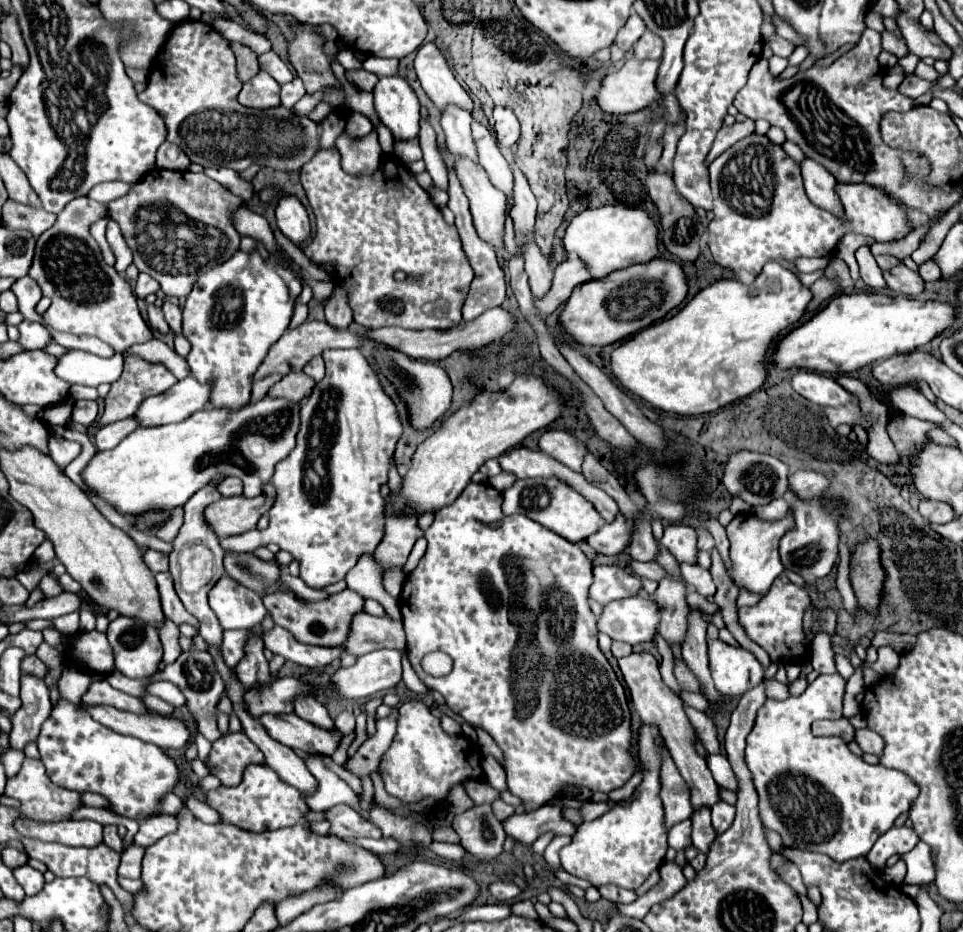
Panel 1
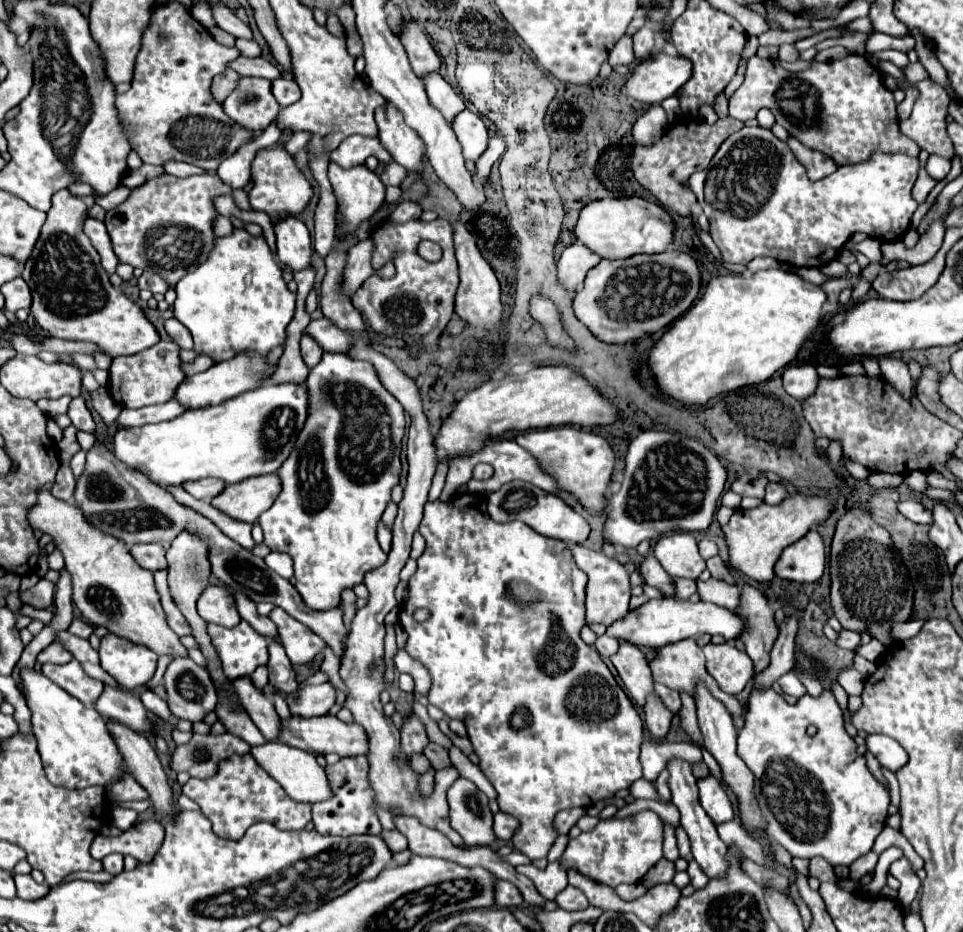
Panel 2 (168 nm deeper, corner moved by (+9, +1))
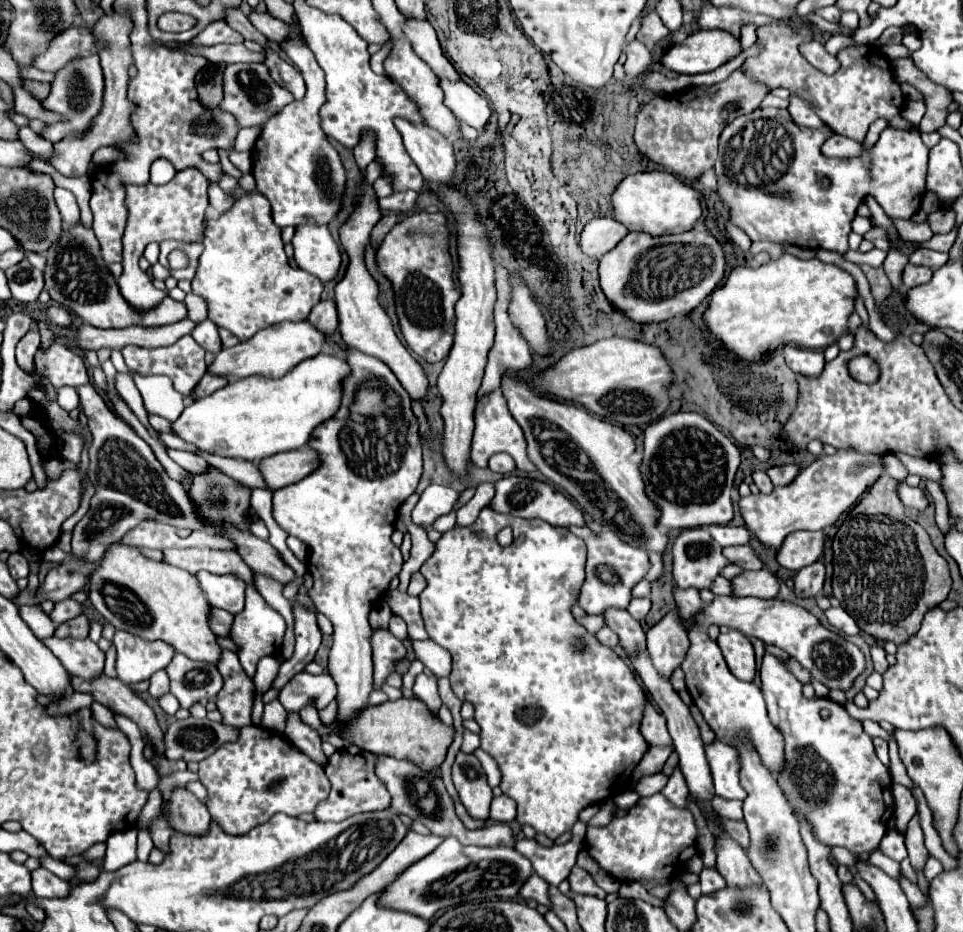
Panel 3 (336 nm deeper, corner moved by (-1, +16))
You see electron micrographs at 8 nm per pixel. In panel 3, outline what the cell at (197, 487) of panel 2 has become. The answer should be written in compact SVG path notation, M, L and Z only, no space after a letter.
M167 448L167 454L179 466L183 466L187 472L205 472L207 470L207 462L201 456L197 456L197 454L183 452L183 450L173 450L173 448Z

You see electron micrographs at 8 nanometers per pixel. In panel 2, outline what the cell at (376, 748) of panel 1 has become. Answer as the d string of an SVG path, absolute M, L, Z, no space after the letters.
M357 755L357 757L343 757L339 763L335 765L327 765L325 767L327 775L329 775L329 783L333 787L333 799L329 801L321 801L321 803L313 803L313 823L315 823L315 831L319 831L321 835L379 835L381 833L381 823L373 813L373 791L369 791L369 783L367 783L367 757L365 755Z

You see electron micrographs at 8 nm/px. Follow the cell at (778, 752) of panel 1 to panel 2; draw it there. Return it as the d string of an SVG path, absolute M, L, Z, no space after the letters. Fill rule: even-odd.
M767 689L763 693L753 693L749 697L749 705L747 705L747 715L745 715L745 727L739 731L739 737L737 737L737 755L745 761L745 765L751 769L753 777L755 777L755 801L763 813L763 819L765 819L765 833L775 839L777 843L781 843L793 857L803 857L803 859L811 859L811 857L823 857L827 859L831 865L851 865L855 859L859 859L861 855L869 853L871 847L873 847L873 841L875 837L881 833L881 829L885 827L885 821L887 821L887 807L891 803L891 795L889 795L889 789L879 783L873 773L869 771L869 767L865 765L865 757L857 755L855 753L855 743L853 739L847 735L845 727L843 727L843 713L841 713L841 707L839 703L835 701L833 693L829 689L823 689L823 693L819 697L813 697L809 693L805 693L803 697L799 697L799 701L795 705L789 705L781 695L777 695L773 689ZM807 723L815 725L817 727L817 733L815 735L807 735Z

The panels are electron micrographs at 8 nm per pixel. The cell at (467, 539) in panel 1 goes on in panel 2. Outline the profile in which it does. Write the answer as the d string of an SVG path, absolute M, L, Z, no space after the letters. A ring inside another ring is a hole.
M461 493L461 495L451 497L449 501L437 499L433 503L427 503L423 511L423 521L419 525L419 533L425 537L427 545L425 545L423 555L417 559L415 575L409 579L409 587L407 587L409 597L399 609L399 625L409 635L405 651L415 661L419 661L431 675L433 685L427 695L429 703L439 707L447 717L461 719L465 723L473 749L481 759L479 767L497 791L497 803L501 811L519 819L521 827L517 835L513 837L515 849L527 855L531 861L541 859L547 855L549 847L553 845L557 837L557 833L553 831L553 817L557 811L571 809L571 807L591 807L593 803L601 799L613 797L619 789L627 789L635 779L641 777L641 763L639 763L639 745L643 741L641 717L637 709L633 707L633 703L629 701L629 697L617 685L615 677L603 663L601 655L591 645L587 645L579 635L581 629L587 625L585 621L587 575L577 567L571 547L567 547L565 541L539 535L529 525L519 523L519 521L505 521L505 523L493 521L487 513L487 497L475 495L475 493ZM421 607L429 611L429 619L423 623L413 619L413 613Z

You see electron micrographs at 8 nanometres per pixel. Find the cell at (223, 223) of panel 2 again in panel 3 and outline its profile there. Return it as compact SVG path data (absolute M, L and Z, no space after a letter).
M211 182L208 188L209 206L206 211L206 217L217 218L221 214L227 212L231 206L233 206L233 198L229 198L227 192L223 192L217 182Z

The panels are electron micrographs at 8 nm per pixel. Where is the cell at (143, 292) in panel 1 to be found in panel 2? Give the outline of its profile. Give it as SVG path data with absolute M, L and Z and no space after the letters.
M145 271L145 273L137 279L137 285L139 285L139 289L149 289L153 295L167 291L165 281L163 281L157 273L151 273L151 271Z

